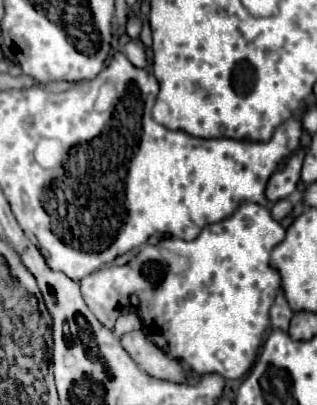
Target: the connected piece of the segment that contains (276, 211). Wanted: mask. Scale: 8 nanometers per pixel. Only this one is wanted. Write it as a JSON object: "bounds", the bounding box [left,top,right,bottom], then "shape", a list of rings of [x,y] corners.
{"bounds":[271,199,293,221],"shape":[[[281,199],[281,201],[273,203],[273,207],[271,207],[271,215],[273,215],[277,221],[281,221],[283,217],[287,217],[287,215],[291,213],[291,209],[293,209],[293,203],[291,203],[289,199]]]}

